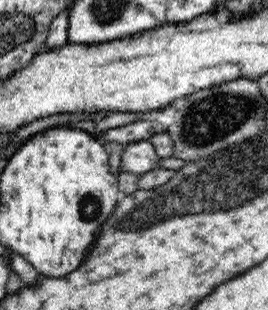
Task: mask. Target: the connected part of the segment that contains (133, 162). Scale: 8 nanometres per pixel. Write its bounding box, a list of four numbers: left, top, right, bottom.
[121,140,159,175]

